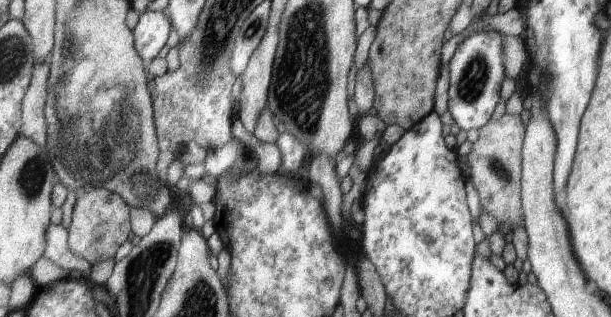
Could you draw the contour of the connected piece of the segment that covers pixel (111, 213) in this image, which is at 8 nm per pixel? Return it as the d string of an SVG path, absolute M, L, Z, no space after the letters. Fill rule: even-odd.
M104 187L83 190L78 193L69 226L69 245L76 255L88 259L91 264L110 259L130 239L132 231L132 207L122 196Z

